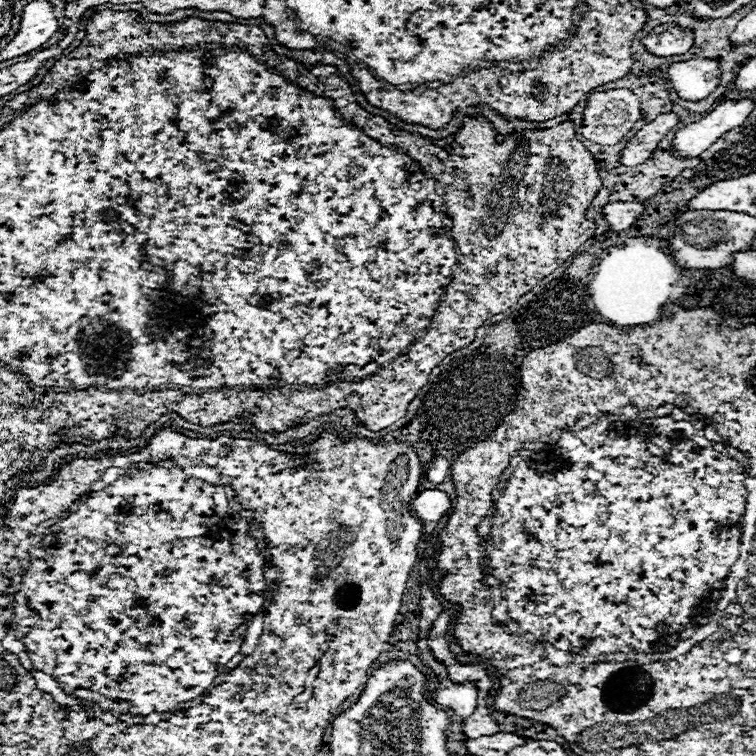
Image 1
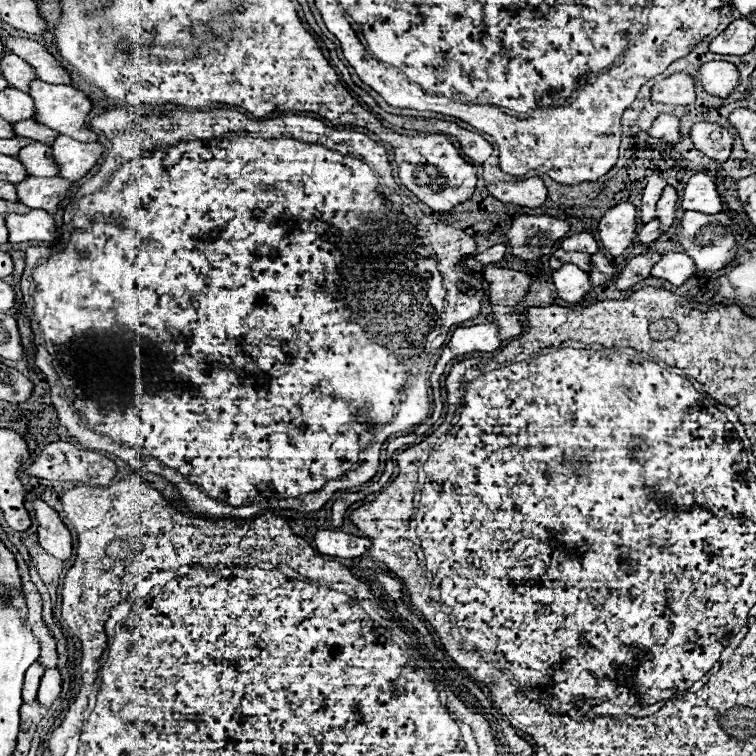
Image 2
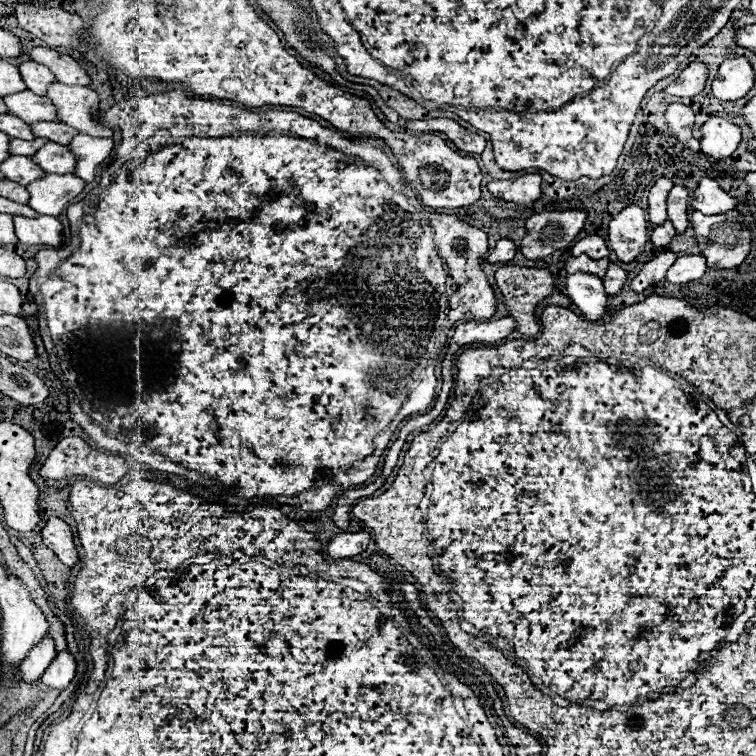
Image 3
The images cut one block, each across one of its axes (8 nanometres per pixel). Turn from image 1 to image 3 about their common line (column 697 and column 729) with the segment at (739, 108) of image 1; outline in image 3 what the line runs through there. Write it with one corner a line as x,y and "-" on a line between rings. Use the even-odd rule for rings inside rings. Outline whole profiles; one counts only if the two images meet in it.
712,116
708,122
704,122
700,130
700,148
714,160
726,160
728,156
732,156
742,138
740,128
736,124
718,116

